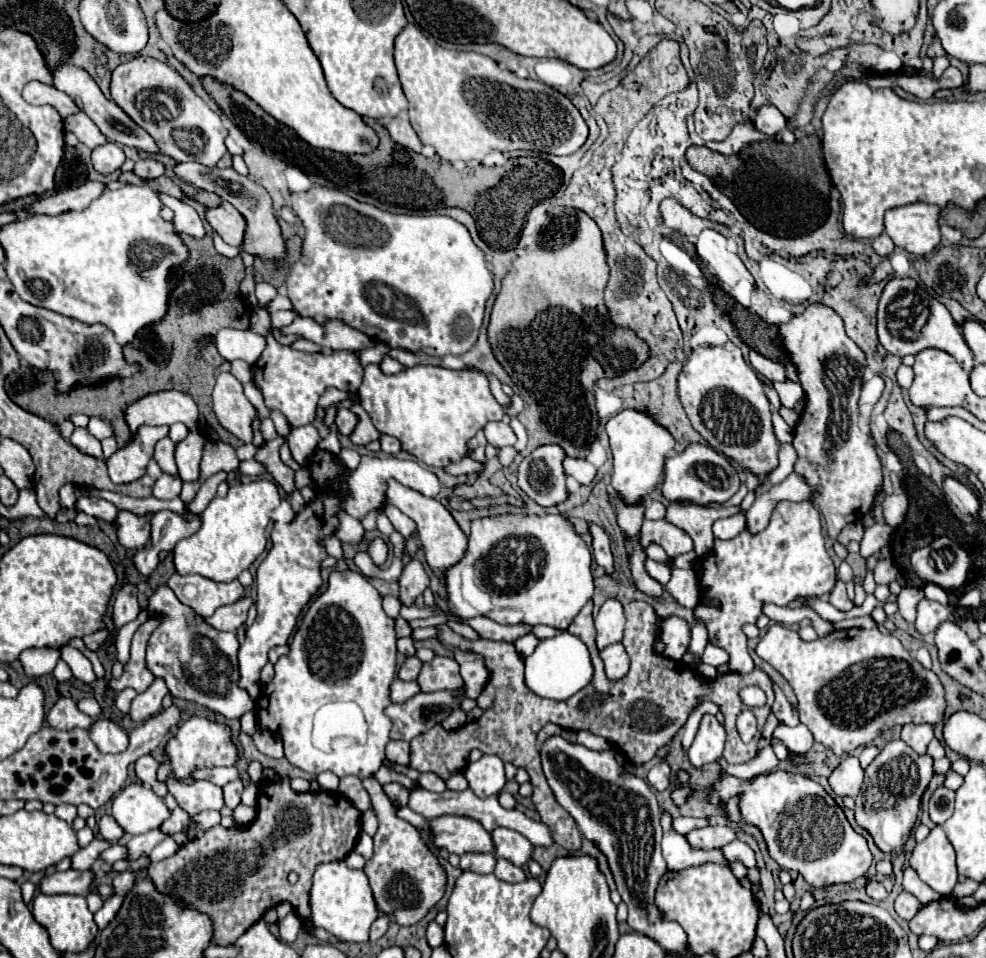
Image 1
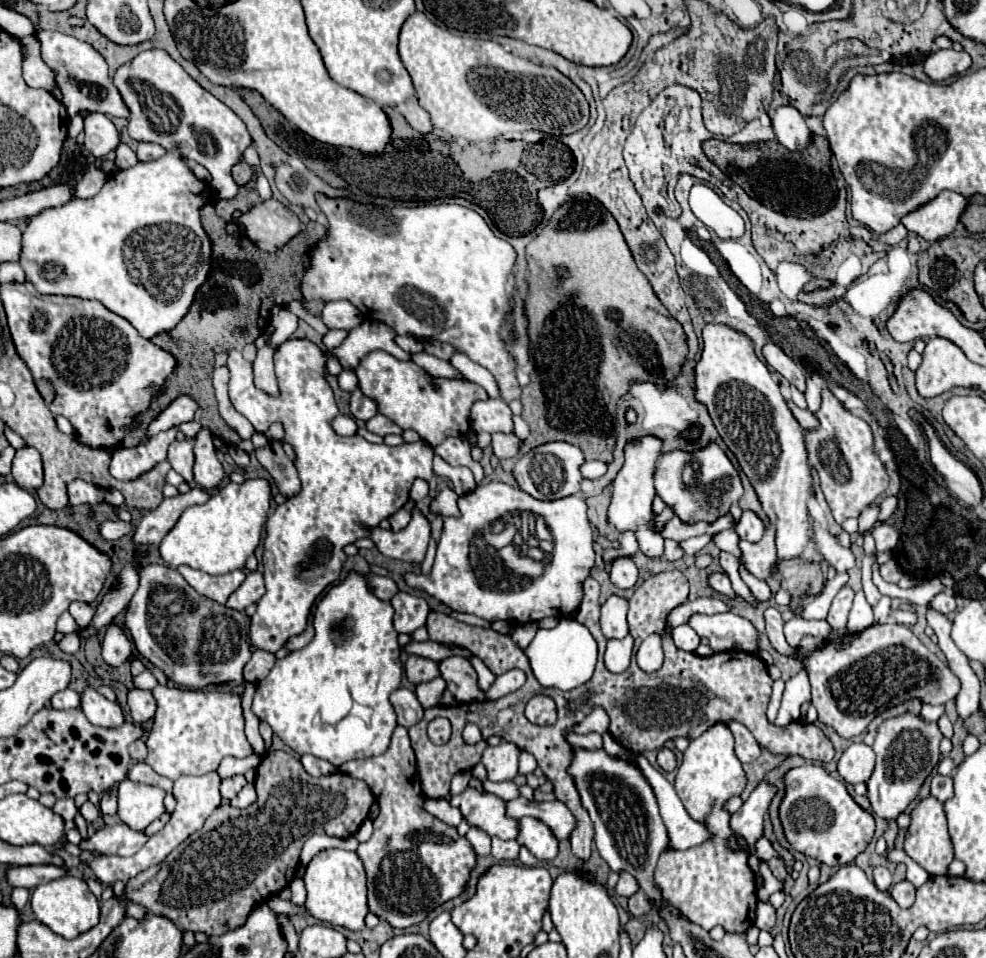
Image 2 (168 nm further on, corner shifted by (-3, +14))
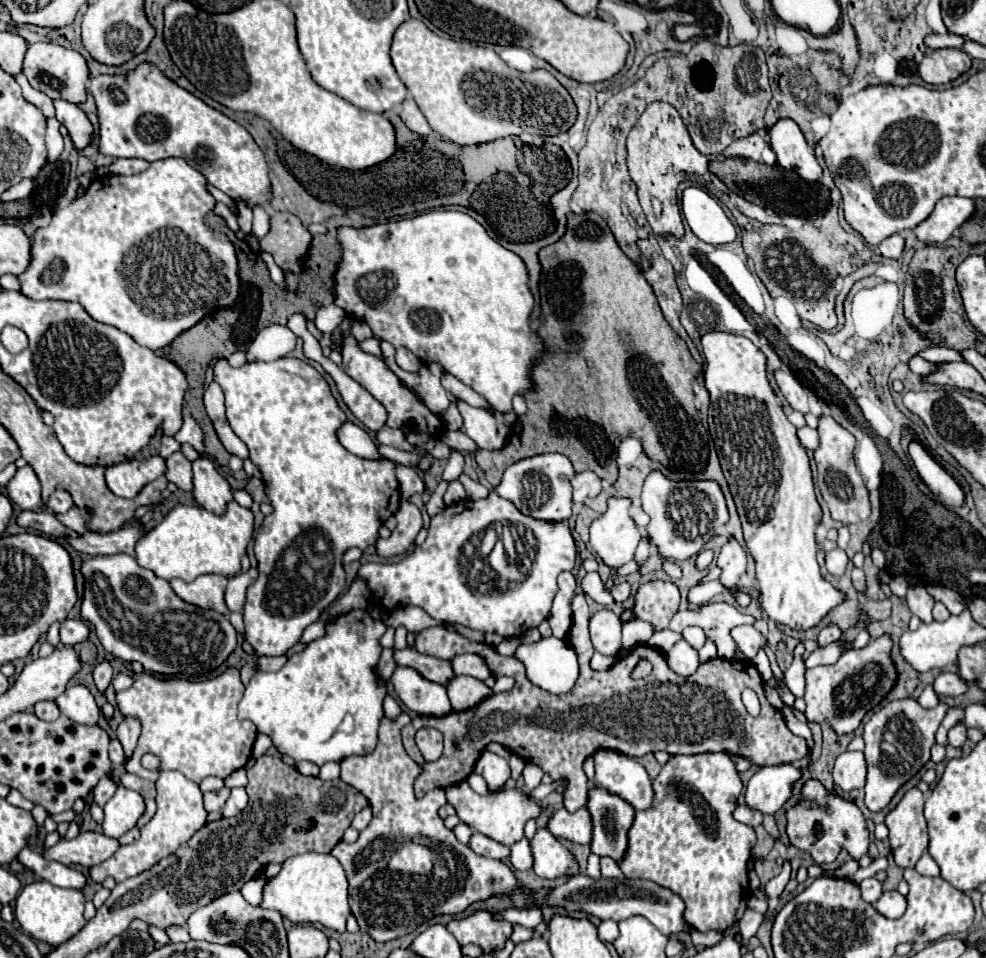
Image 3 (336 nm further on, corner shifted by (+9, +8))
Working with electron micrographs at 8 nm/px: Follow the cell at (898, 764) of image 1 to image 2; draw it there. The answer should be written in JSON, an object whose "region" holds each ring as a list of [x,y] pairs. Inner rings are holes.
{"region":[[[910,712],[888,718],[878,726],[878,736],[874,742],[878,760],[868,780],[868,798],[878,816],[884,820],[896,820],[898,814],[908,808],[908,804],[916,798],[922,782],[940,760],[938,746],[942,738],[944,736],[936,722],[926,722],[918,714]]]}

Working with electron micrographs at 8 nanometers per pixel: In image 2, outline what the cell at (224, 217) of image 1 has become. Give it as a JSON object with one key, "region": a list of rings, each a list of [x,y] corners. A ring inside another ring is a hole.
{"region":[[[274,198],[264,200],[248,214],[242,214],[238,224],[242,224],[246,228],[246,236],[266,252],[280,250],[302,230],[300,218]]]}

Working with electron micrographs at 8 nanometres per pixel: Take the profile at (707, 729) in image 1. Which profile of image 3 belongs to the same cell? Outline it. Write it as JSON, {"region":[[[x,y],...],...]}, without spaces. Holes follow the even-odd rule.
{"region":[[[704,752],[698,756],[670,756],[668,764],[654,780],[654,806],[636,812],[634,824],[628,832],[628,856],[622,860],[620,870],[626,878],[644,878],[670,888],[684,904],[684,920],[690,928],[700,932],[724,932],[734,926],[746,910],[750,898],[750,882],[746,862],[750,846],[756,844],[754,828],[740,824],[732,818],[736,798],[742,792],[740,776],[734,762],[726,752]]]}

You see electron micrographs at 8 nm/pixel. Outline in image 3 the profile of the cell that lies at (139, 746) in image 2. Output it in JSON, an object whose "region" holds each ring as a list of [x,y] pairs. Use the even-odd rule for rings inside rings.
{"region":[[[112,738],[112,742],[110,742],[110,760],[114,766],[122,766],[126,762],[126,756],[124,756],[124,750],[122,750],[122,744],[118,742],[118,738]]]}

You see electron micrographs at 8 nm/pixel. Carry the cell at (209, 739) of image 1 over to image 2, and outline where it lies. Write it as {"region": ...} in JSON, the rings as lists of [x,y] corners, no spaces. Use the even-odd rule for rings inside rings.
{"region":[[[156,686],[152,690],[152,696],[156,700],[156,716],[152,722],[152,728],[146,734],[146,746],[148,756],[144,762],[152,766],[158,774],[176,780],[182,774],[190,776],[202,776],[212,770],[218,770],[220,760],[226,756],[234,758],[246,758],[254,754],[252,746],[248,744],[244,736],[244,714],[242,714],[242,696],[240,694],[228,694],[218,690],[188,690],[178,686]]]}

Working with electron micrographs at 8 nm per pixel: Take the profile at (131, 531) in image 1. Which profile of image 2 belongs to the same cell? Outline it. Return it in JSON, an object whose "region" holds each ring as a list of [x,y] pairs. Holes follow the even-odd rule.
{"region":[[[106,520],[100,524],[100,536],[106,538],[106,540],[118,540],[126,534],[132,532],[132,524],[126,524],[122,520]]]}

